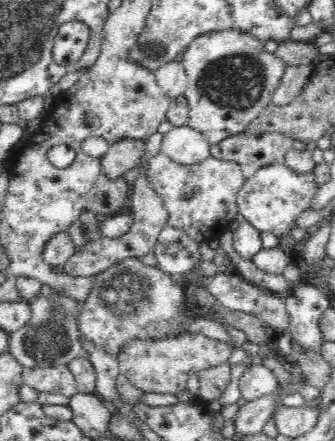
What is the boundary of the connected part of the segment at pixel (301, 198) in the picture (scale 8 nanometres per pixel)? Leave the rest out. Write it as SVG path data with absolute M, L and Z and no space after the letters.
M283 162L266 165L260 167L253 176L246 179L240 188L237 198L239 214L254 229L260 232L272 232L281 240L283 247L295 253L301 244L290 247L288 233L293 227L296 227L297 217L303 211L310 210L310 202L318 188L312 172L302 174L294 172Z

